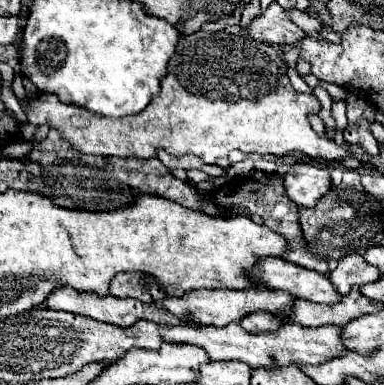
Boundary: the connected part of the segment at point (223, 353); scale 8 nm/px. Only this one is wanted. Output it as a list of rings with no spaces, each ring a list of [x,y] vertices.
[[[230,323],[226,327],[198,327],[190,325],[190,345],[202,347],[211,361],[238,360],[246,363],[252,369],[258,367],[274,368],[292,365],[292,363],[306,363],[318,365],[326,359],[334,359],[334,355],[342,355],[344,345],[340,341],[340,327],[322,325],[322,327],[302,327],[282,323],[276,331],[266,333],[248,333],[238,323]]]

